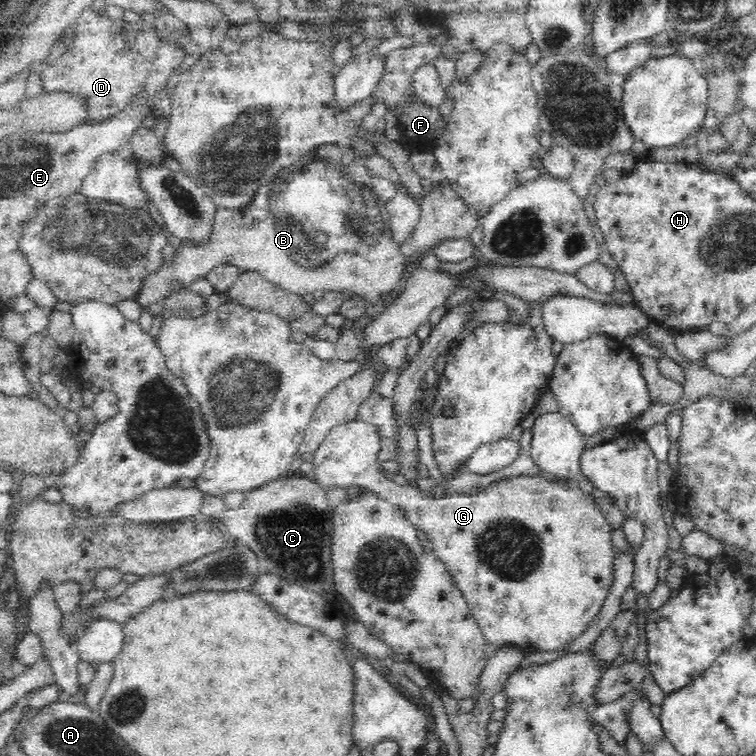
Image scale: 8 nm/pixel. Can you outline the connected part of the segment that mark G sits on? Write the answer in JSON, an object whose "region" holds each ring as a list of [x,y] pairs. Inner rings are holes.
{"region":[[[350,422],[332,428],[322,445],[313,453],[314,464],[313,472],[310,474],[312,480],[320,488],[350,488],[350,486],[359,486],[388,502],[394,503],[400,507],[408,519],[418,530],[423,530],[432,546],[433,554],[442,562],[454,579],[455,585],[467,600],[471,615],[474,617],[484,638],[490,645],[497,648],[506,645],[516,647],[530,648],[532,652],[554,652],[568,647],[574,639],[577,639],[591,624],[592,620],[605,606],[605,600],[608,599],[612,584],[615,579],[614,562],[618,558],[618,548],[612,544],[612,528],[601,509],[596,505],[596,498],[593,494],[588,494],[580,490],[579,486],[572,480],[554,480],[550,482],[546,475],[538,474],[536,476],[517,476],[518,478],[504,478],[500,482],[490,484],[474,495],[453,495],[444,498],[426,497],[421,493],[417,486],[407,486],[400,481],[395,481],[381,471],[381,464],[378,462],[378,455],[381,450],[381,441],[378,430],[372,424],[364,422]]]}

